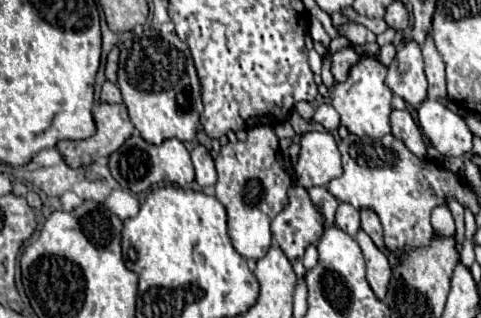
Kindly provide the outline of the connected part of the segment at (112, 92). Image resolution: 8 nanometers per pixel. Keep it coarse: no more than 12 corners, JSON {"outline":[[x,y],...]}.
{"outline":[[105,80],[101,102],[119,104],[121,92],[117,84]]}

